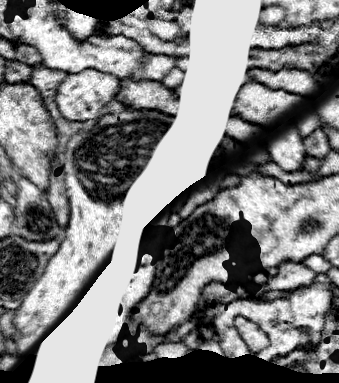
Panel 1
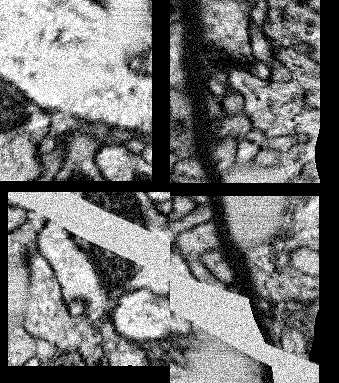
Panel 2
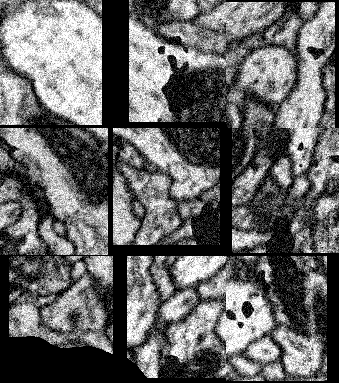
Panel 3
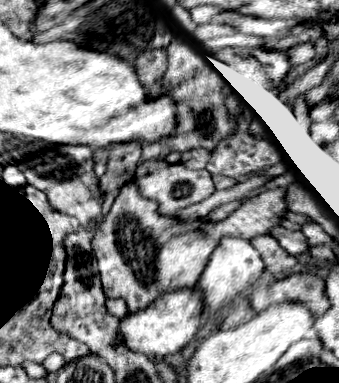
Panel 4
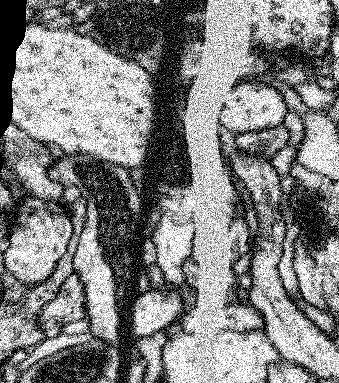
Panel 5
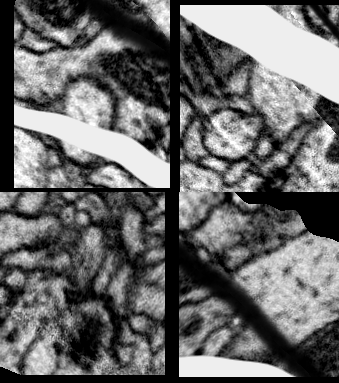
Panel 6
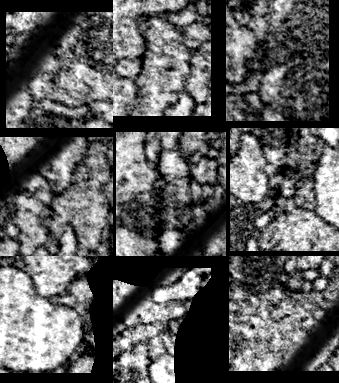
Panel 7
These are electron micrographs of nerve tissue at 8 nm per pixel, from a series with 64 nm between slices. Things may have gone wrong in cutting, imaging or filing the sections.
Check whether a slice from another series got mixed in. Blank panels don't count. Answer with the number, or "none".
7

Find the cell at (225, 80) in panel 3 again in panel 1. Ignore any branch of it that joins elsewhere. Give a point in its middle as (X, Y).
(115, 177)

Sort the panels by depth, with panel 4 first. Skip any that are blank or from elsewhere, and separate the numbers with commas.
4, 2, 6, 5, 1, 3

